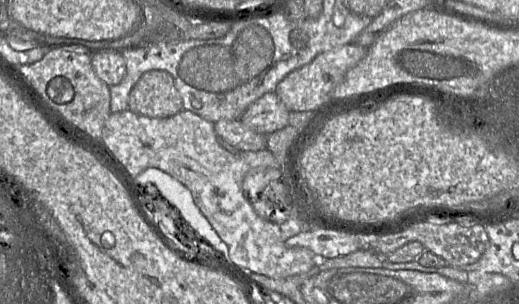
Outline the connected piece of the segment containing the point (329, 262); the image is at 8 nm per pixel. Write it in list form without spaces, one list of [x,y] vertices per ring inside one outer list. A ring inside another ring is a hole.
[[[359,249],[353,253],[334,258],[316,256],[317,269],[341,269],[348,267],[387,268],[391,270],[416,270],[425,273],[434,273],[434,267],[421,265],[418,261],[394,263],[390,262],[385,254],[377,254],[372,249]]]

